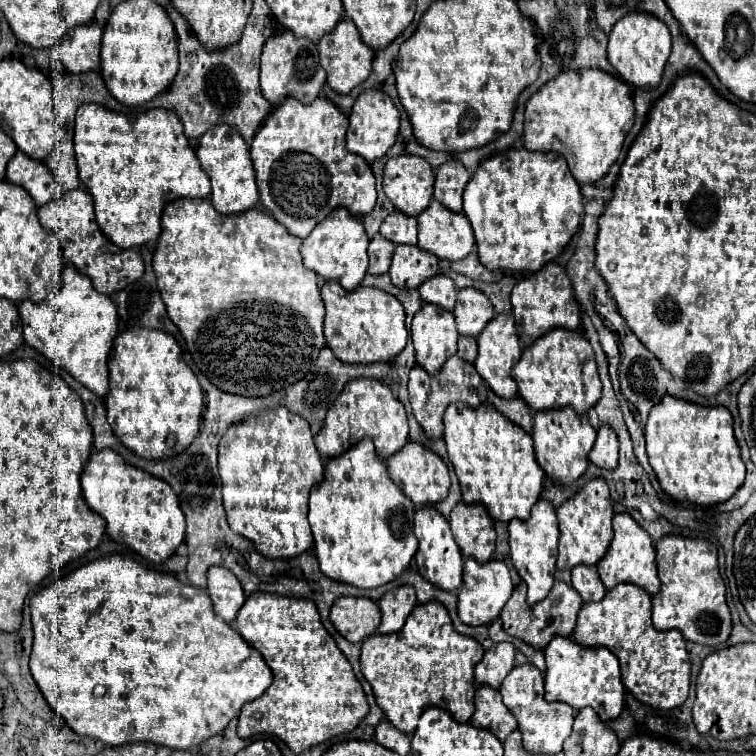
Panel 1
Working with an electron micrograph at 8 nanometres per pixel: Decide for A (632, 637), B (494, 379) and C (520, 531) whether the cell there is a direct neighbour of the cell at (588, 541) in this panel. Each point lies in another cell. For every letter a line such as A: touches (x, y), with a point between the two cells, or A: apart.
A: apart
B: apart
C: touches (558, 538)

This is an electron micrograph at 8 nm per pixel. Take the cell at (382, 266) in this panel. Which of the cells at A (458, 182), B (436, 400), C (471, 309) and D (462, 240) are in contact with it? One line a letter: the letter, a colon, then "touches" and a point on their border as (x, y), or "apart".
A: apart
B: apart
C: apart
D: apart

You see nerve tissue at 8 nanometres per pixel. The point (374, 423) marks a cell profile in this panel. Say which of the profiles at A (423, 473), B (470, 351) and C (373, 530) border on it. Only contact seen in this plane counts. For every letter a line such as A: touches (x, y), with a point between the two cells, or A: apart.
A: touches (397, 451)
B: apart
C: touches (355, 444)

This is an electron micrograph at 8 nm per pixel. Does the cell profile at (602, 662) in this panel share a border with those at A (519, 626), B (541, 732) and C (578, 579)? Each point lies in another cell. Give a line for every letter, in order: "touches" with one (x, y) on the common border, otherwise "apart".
A: touches (555, 636)
B: touches (554, 701)
C: apart

